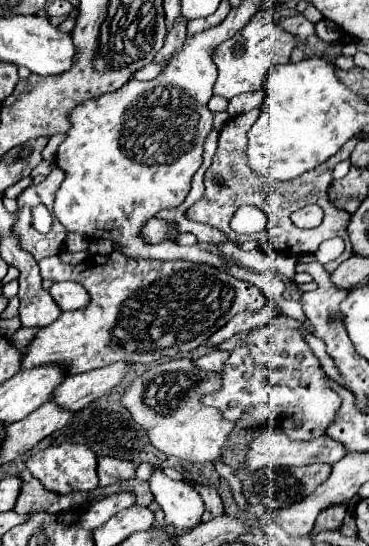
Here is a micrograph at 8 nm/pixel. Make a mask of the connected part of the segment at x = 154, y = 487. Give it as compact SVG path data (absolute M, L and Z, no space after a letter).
M156 468L148 484L154 494L154 500L160 504L160 508L166 514L168 526L186 530L186 528L194 528L200 524L204 502L200 494L188 482L184 484L174 482L160 468Z

